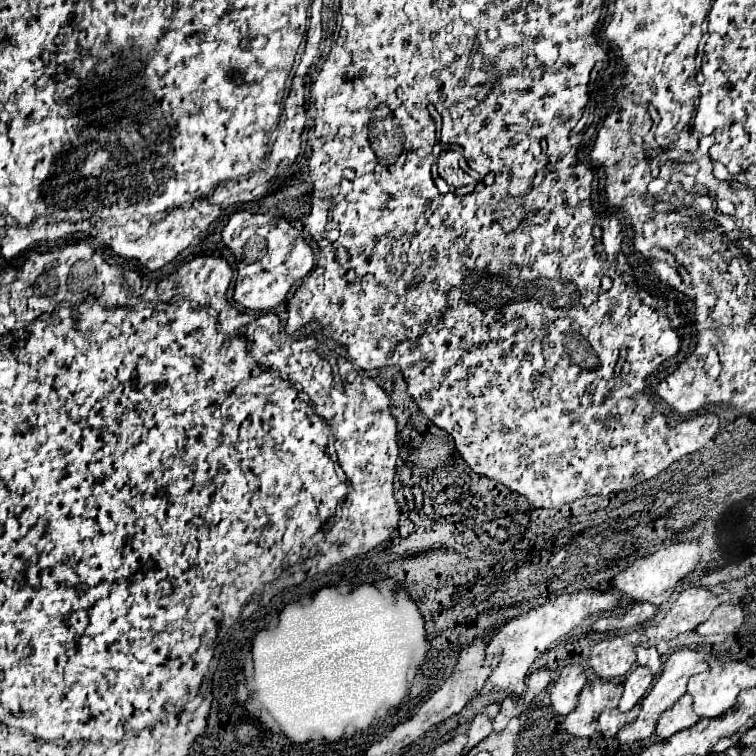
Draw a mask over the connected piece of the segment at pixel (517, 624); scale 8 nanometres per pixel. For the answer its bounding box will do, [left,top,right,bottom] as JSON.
[486,589,618,697]

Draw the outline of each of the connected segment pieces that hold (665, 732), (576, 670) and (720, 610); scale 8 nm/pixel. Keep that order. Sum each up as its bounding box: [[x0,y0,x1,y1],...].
[[656,693,698,741],[550,665,586,715],[698,603,744,635]]

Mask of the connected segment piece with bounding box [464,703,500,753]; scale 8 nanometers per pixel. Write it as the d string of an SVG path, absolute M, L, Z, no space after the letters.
M496 703L488 705L482 713L478 713L472 719L472 723L468 727L468 745L464 747L464 753L468 753L472 747L476 747L482 739L486 739L492 733L492 721L494 721L498 709L500 709L500 705L496 705Z

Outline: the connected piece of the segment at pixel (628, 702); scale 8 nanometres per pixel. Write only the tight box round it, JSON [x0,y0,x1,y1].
[618,665,654,713]

